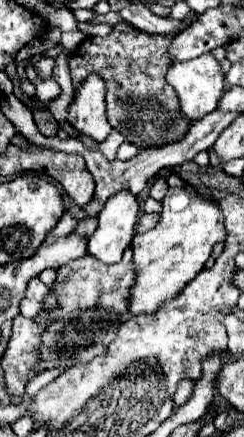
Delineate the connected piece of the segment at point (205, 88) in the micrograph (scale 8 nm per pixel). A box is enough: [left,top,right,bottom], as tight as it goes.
[167,53,225,119]

